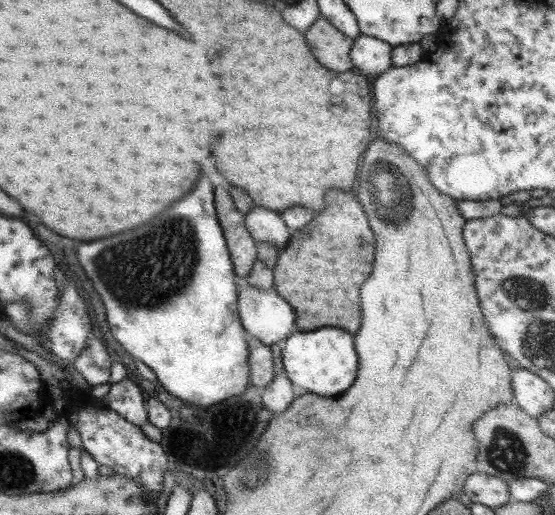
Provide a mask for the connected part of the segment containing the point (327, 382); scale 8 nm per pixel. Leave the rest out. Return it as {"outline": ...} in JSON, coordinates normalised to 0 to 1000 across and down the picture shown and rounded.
{"outline":[[[587,633],[553,647],[528,647],[508,680],[510,713],[530,748],[577,771],[602,771],[629,755],[645,730],[645,685],[636,650],[604,633]]]}

